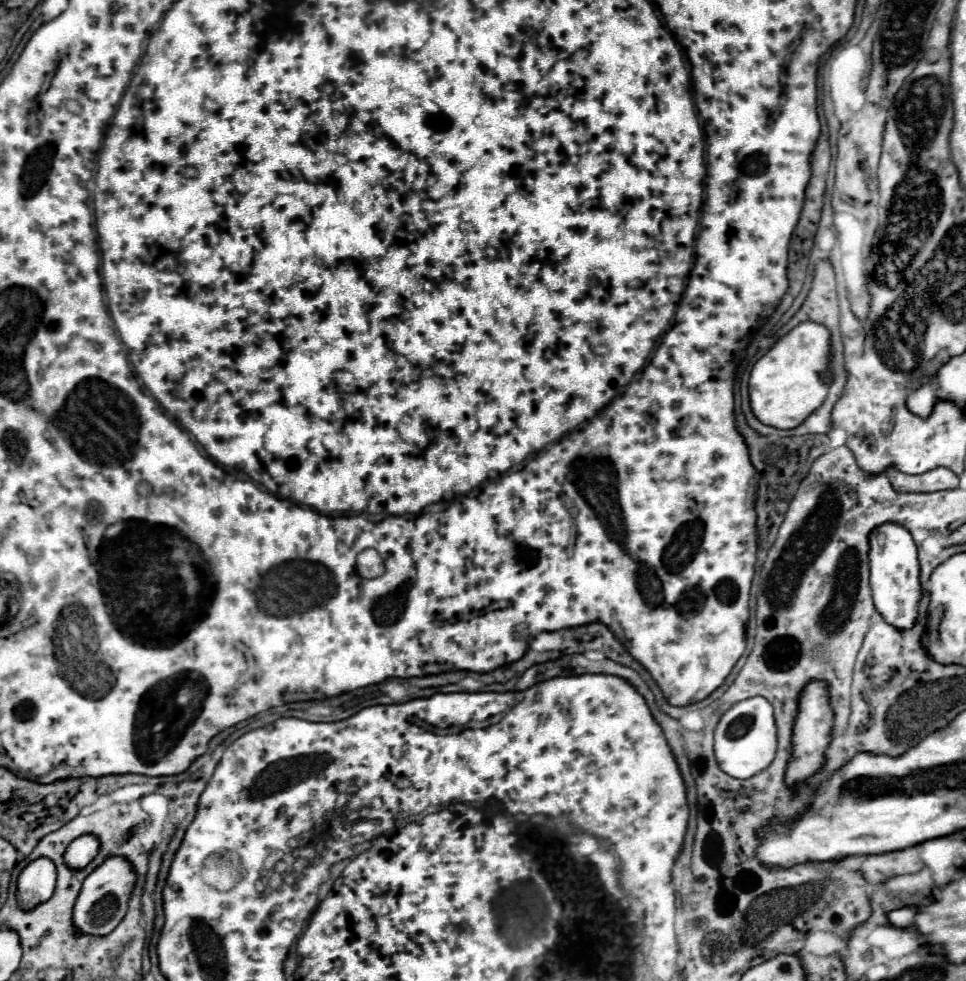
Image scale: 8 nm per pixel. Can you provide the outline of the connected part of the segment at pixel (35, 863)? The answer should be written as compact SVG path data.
M42 856L32 860L18 878L18 902L22 908L34 908L46 902L56 888L56 866L50 858Z

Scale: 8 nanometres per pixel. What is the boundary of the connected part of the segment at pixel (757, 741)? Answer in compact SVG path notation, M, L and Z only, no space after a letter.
M754 696L724 712L714 732L714 754L718 766L732 778L750 778L768 768L776 754L776 724L772 704L762 696Z

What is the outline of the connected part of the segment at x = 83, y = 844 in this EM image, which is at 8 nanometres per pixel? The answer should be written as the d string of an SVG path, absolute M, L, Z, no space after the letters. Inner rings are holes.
M82 834L68 846L68 850L64 854L64 860L70 868L80 870L98 854L98 850L100 850L98 838L94 834Z

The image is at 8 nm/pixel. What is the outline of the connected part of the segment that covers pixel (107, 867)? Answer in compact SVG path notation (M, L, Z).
M108 856L82 884L74 906L74 924L88 934L110 934L126 916L132 890L136 886L136 870L124 856Z

